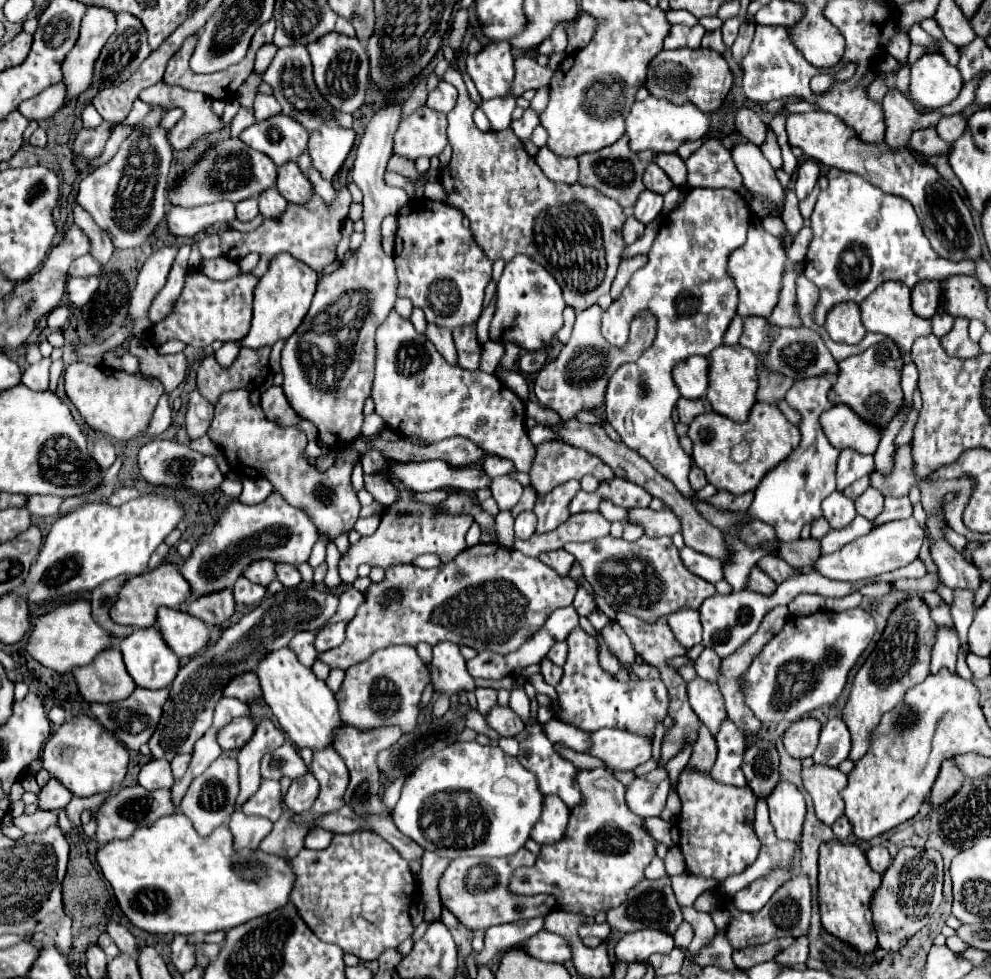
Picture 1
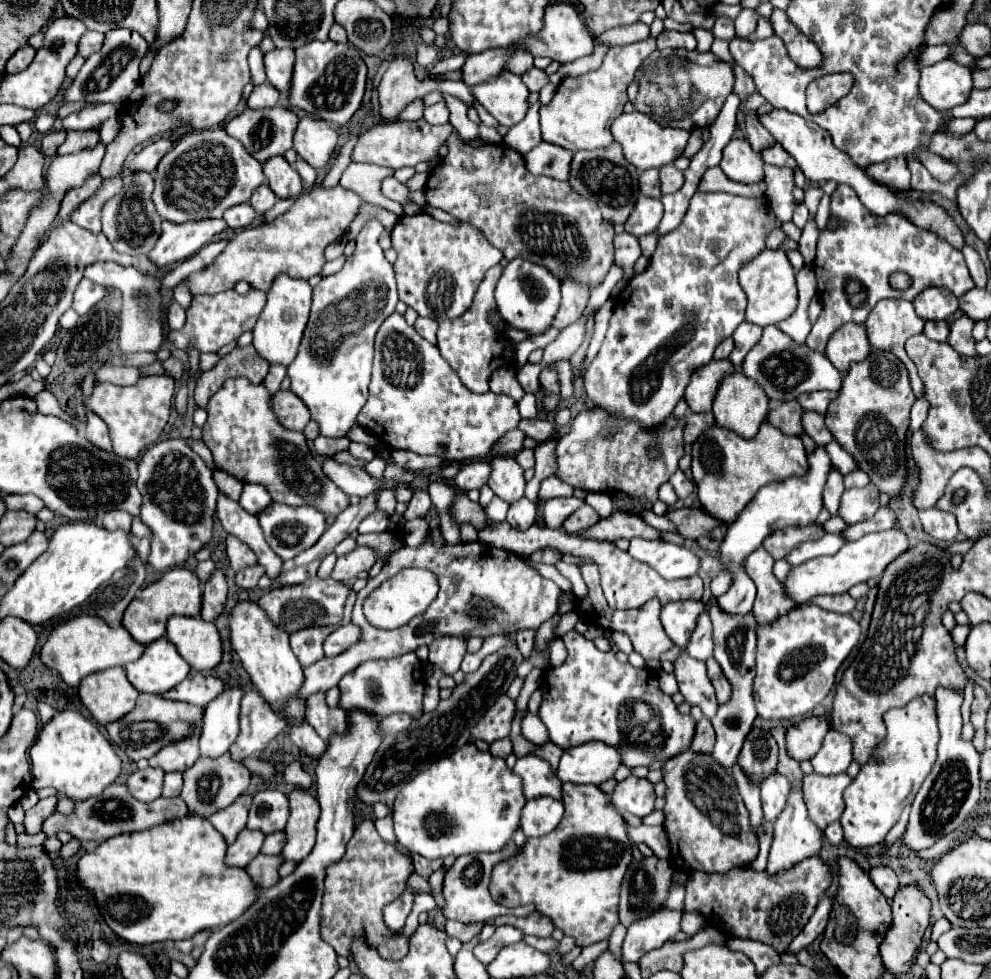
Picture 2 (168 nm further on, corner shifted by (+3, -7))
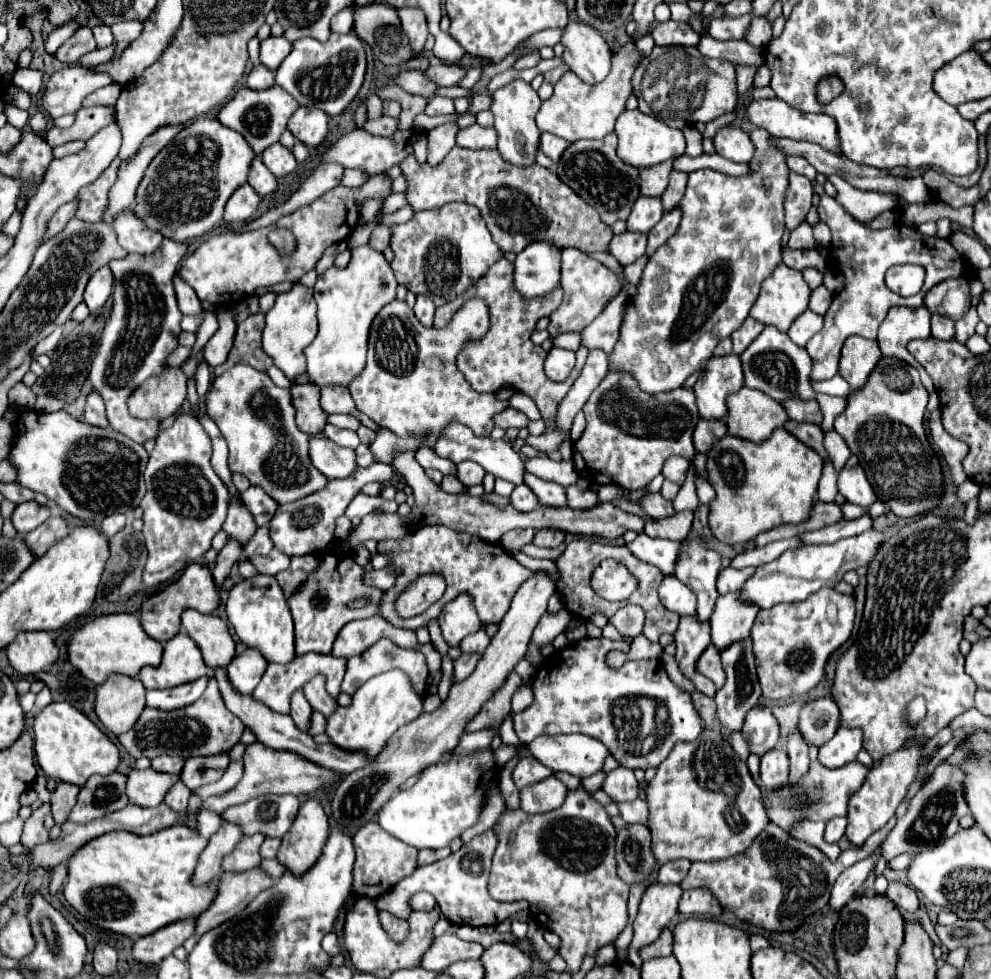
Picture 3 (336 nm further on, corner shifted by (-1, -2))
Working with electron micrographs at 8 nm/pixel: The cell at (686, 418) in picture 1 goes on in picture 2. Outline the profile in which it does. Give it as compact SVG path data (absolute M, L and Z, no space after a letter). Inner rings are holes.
M707 411L707 413L687 413L685 415L685 429L683 429L685 443L693 443L711 425L715 425L711 411Z

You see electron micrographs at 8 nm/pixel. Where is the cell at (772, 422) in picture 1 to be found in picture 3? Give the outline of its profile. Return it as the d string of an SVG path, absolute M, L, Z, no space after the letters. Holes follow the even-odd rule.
M777 428L771 434L771 438L761 444L755 444L755 442L749 442L743 438L735 438L735 436L725 436L723 440L717 440L715 446L707 454L707 470L709 470L709 482L717 492L717 498L711 502L711 516L709 516L711 532L719 542L737 546L737 544L745 544L745 542L753 540L761 532L777 528L781 524L805 522L815 504L817 484L819 484L821 470L823 470L823 460L817 452L813 452L809 446L801 444L785 428Z

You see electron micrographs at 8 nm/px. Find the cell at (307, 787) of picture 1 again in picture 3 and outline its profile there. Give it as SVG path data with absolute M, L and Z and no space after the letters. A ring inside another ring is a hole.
M311 798L307 800L293 822L293 828L283 836L277 860L293 874L303 876L319 860L329 836L327 814L321 804Z

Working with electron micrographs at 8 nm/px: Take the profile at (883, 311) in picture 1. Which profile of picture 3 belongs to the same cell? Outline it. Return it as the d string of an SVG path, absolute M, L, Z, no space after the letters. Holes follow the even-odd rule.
M893 306L879 326L877 342L883 352L883 356L899 358L914 367L920 374L923 386L929 392L935 392L935 386L925 369L907 350L907 342L913 338L929 338L929 318L931 312L927 308L905 308L905 306Z

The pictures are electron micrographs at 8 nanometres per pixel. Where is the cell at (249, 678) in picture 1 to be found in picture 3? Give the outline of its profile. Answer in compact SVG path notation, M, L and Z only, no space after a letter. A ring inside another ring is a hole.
M199 678L191 684L183 684L177 688L167 688L167 690L149 690L147 692L147 706L157 708L157 710L177 710L193 704L205 690L207 678Z

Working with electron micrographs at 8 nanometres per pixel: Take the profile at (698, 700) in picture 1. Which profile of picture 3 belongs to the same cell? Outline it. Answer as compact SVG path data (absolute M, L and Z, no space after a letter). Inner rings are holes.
M681 616L679 628L673 634L673 638L675 638L675 644L677 644L675 656L677 656L677 662L679 662L679 668L683 670L685 676L689 676L695 682L695 688L699 692L713 698L715 692L717 692L715 684L695 670L697 658L701 656L705 646L711 644L709 622L699 622L697 616Z

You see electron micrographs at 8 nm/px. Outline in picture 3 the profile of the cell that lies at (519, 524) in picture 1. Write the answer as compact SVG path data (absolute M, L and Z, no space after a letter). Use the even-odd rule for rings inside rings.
M527 484L515 486L509 500L519 512L529 512L529 510L533 510L537 506L537 496L533 496L533 492L531 492L531 488Z

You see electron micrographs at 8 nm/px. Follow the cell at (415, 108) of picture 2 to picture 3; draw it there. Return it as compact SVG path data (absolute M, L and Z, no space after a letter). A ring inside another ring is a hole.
M381 116L377 119L366 121L363 128L373 135L391 137L396 132L398 123L399 117Z

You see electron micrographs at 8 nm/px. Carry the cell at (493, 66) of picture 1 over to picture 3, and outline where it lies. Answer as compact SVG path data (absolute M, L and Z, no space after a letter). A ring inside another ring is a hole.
M515 80L493 94L491 112L495 116L495 130L497 130L497 150L501 158L515 166L531 166L535 164L535 154L539 150L539 136L541 130L535 124L535 114L541 106L541 98L537 92L523 80Z

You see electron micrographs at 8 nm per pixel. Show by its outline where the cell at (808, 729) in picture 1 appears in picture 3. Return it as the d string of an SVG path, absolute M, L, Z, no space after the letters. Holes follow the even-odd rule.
M823 696L807 702L801 708L799 730L807 740L807 744L823 746L837 732L839 720L841 720L841 714L835 700L829 696Z

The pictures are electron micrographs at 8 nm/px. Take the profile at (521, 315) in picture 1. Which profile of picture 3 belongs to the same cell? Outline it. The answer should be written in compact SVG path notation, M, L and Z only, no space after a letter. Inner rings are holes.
M549 242L527 244L515 260L515 286L525 298L545 296L559 284L561 250Z

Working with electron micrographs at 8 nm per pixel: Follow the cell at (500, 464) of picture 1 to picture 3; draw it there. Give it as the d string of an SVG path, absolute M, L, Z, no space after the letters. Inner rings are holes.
M461 462L461 464L457 464L457 478L461 480L463 486L481 484L483 476L485 476L485 470L479 464L475 464L475 462Z

